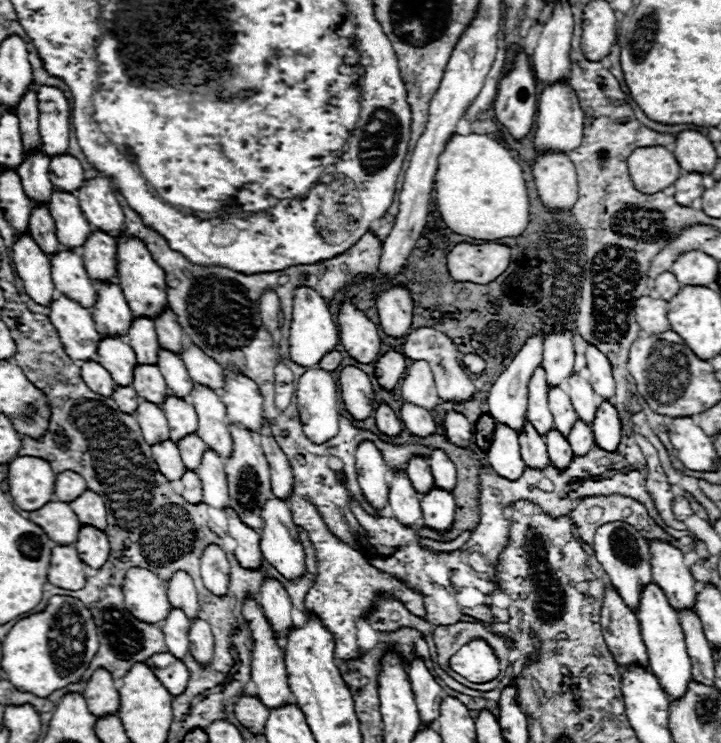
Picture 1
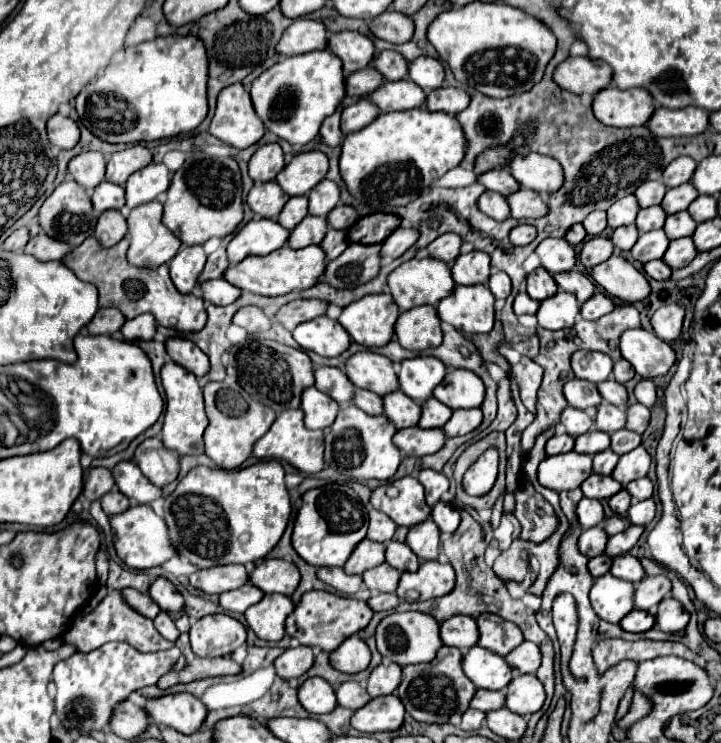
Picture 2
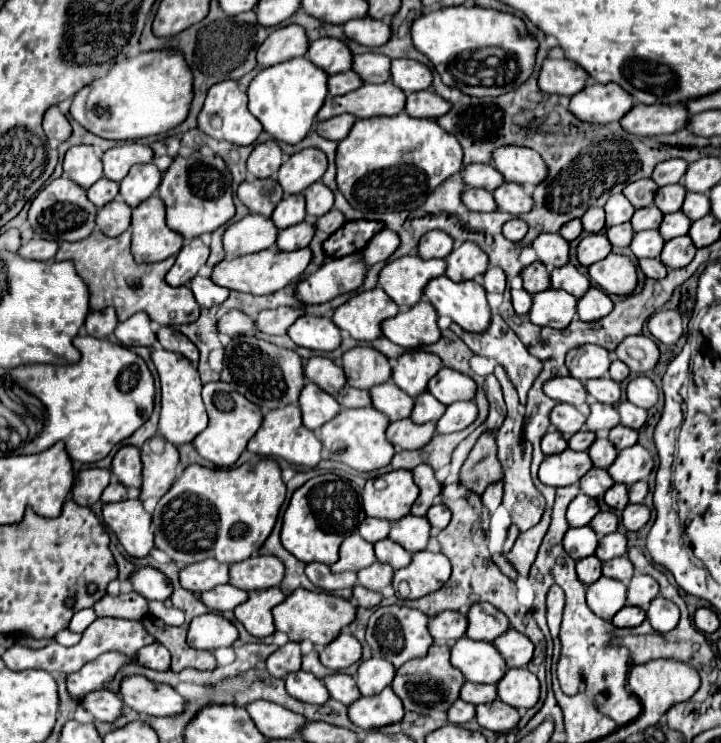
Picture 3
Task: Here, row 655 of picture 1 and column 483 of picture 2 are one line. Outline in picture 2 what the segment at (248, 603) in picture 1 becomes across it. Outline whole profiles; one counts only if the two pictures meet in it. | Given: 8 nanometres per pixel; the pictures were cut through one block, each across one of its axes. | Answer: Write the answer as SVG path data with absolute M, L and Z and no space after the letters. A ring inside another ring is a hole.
M472 250L468 254L460 254L452 264L452 280L456 284L472 286L472 284L486 284L490 276L490 256L486 252Z

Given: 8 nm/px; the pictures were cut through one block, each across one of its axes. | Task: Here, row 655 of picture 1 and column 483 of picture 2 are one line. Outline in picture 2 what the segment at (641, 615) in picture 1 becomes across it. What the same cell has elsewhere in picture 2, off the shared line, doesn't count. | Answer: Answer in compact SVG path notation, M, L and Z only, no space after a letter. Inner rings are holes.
M472 646L462 656L462 670L476 688L502 690L512 680L512 668L506 660L482 646Z

